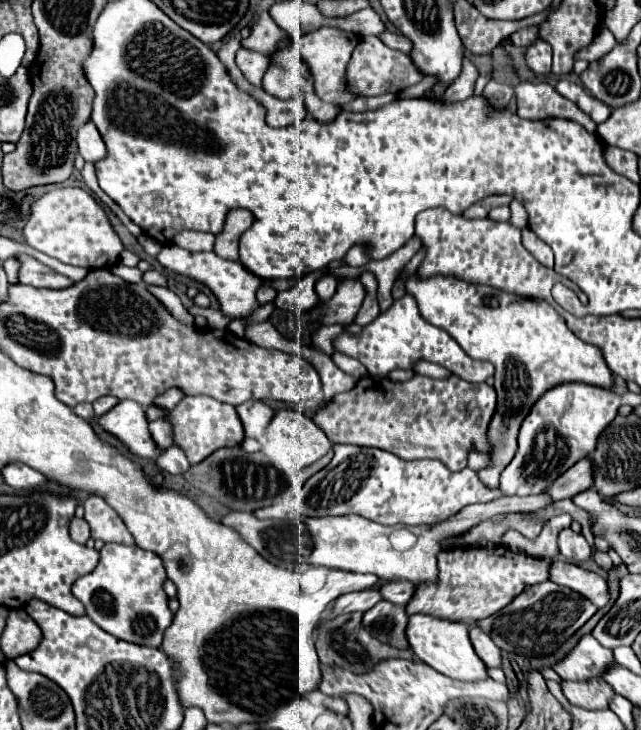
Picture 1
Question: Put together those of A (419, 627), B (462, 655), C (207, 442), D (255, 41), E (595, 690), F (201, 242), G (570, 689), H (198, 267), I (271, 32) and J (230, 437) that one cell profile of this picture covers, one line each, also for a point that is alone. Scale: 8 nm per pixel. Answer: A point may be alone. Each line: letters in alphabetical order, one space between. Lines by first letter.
A B
C J
D I
E G
F
H

